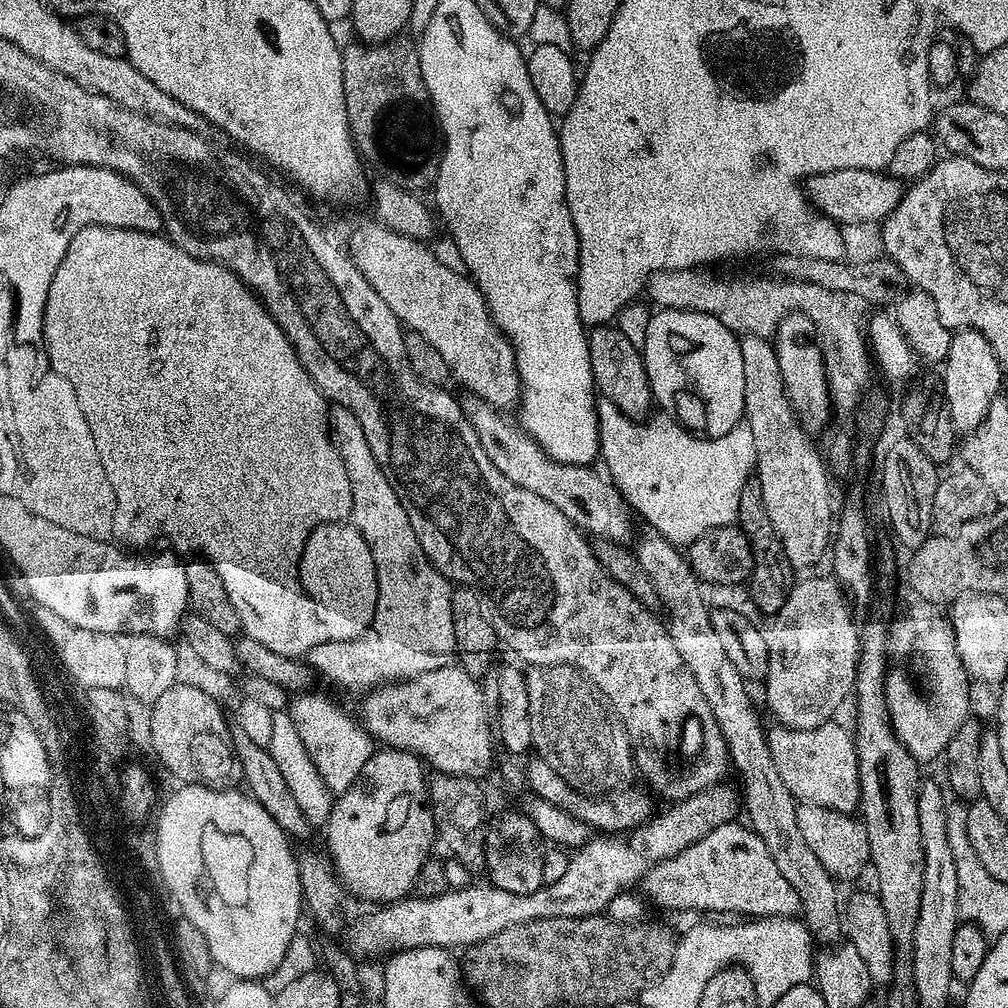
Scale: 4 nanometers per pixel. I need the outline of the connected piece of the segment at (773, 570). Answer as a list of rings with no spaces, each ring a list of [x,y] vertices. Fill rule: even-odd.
[[[755,476],[749,477],[743,484],[736,522],[751,544],[753,565],[748,587],[750,586],[752,590],[752,598],[760,611],[775,616],[789,597],[796,578],[794,577],[796,570],[786,556],[785,547],[782,546],[781,539],[778,538],[777,531],[770,521],[770,514],[767,513],[765,502],[762,500],[761,483]]]

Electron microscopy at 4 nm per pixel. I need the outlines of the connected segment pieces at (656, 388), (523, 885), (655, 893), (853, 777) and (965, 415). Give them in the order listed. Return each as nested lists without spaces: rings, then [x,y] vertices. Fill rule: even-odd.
[[[662,308],[651,313],[646,327],[646,342],[642,347],[646,374],[650,378],[655,403],[667,410],[683,427],[704,438],[726,435],[744,418],[742,350],[737,333],[731,332],[718,318],[705,312],[687,312]]]
[[[523,811],[504,812],[501,816],[496,816],[487,821],[484,833],[484,868],[493,885],[502,890],[510,890],[510,894],[530,894],[543,888],[544,882],[544,853],[546,851],[546,841],[540,835],[536,824]]]
[[[741,824],[718,826],[694,846],[654,865],[644,875],[643,895],[660,908],[677,908],[680,912],[693,908],[696,912],[741,912],[744,918],[795,917],[800,912],[800,899],[794,886],[786,882],[782,870],[770,858],[766,842],[751,827]]]
[[[829,722],[813,728],[786,728],[772,726],[768,728],[766,737],[770,758],[774,762],[774,770],[782,782],[790,790],[797,801],[814,806],[829,808],[835,812],[855,813],[860,806],[860,775],[858,774],[858,758],[856,757],[856,742],[851,731],[848,732],[837,722]]]
[[[957,329],[943,361],[944,405],[949,427],[960,436],[967,436],[985,420],[989,407],[995,403],[1002,382],[1002,365],[993,354],[993,348],[985,336],[976,329]]]

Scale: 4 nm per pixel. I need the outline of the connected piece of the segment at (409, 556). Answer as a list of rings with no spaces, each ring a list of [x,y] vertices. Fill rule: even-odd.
[[[336,406],[330,412],[330,427],[338,441],[340,457],[346,466],[352,487],[351,523],[364,535],[373,554],[377,572],[377,606],[372,625],[361,638],[352,641],[328,639],[324,644],[314,646],[314,650],[308,652],[306,660],[313,673],[321,672],[330,683],[337,684],[348,692],[367,694],[381,686],[409,680],[430,670],[447,668],[453,663],[457,655],[451,610],[454,588],[422,550],[394,486],[380,469],[379,462],[370,450],[370,442],[366,442],[361,417]]]

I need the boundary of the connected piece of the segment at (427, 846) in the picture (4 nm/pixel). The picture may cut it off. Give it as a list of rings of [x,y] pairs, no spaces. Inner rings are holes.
[[[381,747],[362,766],[355,784],[335,797],[332,813],[326,825],[328,852],[343,891],[360,900],[373,900],[383,906],[403,900],[415,889],[418,872],[433,855],[432,843],[437,843],[436,823],[428,803],[428,785],[425,765],[419,756],[397,748]]]

